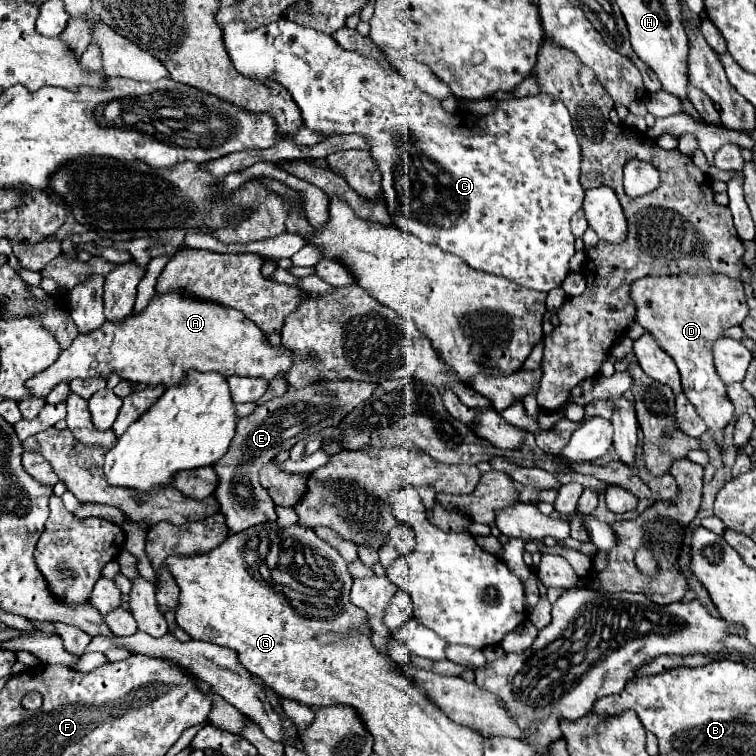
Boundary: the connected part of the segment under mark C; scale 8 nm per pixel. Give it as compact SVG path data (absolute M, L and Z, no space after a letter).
M281 17L275 23L269 23L265 27L257 27L253 31L249 31L245 27L245 23L231 23L229 27L225 27L223 31L223 41L227 47L227 53L235 65L235 69L251 79L257 81L265 81L267 77L273 77L275 81L279 81L295 99L295 103L301 109L303 121L309 129L313 131L321 131L325 135L333 135L333 133L359 133L365 135L369 139L371 145L371 155L379 165L379 171L383 175L383 195L385 195L385 203L387 203L387 211L393 217L395 225L413 233L415 237L419 237L425 243L431 245L439 245L443 251L453 253L457 257L461 257L467 265L471 265L473 269L481 269L493 275L501 275L507 277L523 287L529 289L537 289L537 291L551 291L555 287L561 287L563 279L569 275L569 261L575 255L575 237L571 233L571 217L573 213L577 213L583 205L583 185L581 185L581 147L577 141L577 135L573 131L573 123L571 123L571 115L567 111L567 107L555 99L549 93L537 93L533 97L523 97L523 99L509 99L509 101L499 101L495 113L489 113L485 117L477 117L469 111L457 109L455 113L447 113L439 99L423 93L421 89L417 89L413 85L411 79L393 73L389 69L383 69L377 61L363 57L359 53L351 53L341 49L333 37L319 33L315 29L307 29L301 27L293 21L289 21L287 17Z

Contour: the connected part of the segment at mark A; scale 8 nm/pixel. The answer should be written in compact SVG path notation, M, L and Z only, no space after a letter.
M169 291L169 293L155 293L147 307L141 313L131 313L125 317L125 321L105 321L99 329L89 333L79 333L71 347L59 355L59 359L41 375L35 375L29 379L29 391L33 391L35 397L47 397L49 391L65 381L65 379L89 379L89 377L107 377L111 371L119 373L121 379L145 383L149 387L155 387L163 383L165 387L171 387L173 383L179 383L185 377L185 371L197 369L197 371L219 371L223 377L229 375L249 375L249 377L263 377L265 381L271 381L277 373L287 375L287 369L291 365L291 355L285 351L285 347L273 349L257 329L253 321L249 321L241 311L233 307L225 307L215 301L195 299L191 295L183 295L181 291Z

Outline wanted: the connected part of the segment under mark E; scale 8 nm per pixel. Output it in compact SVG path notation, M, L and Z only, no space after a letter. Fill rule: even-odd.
M323 379L307 389L289 387L289 391L283 397L259 405L249 417L239 419L237 433L231 439L227 453L213 465L215 473L219 475L219 485L215 495L217 501L221 503L221 513L227 519L229 531L239 533L259 523L277 521L275 503L269 497L269 493L259 485L259 469L265 463L269 463L279 451L291 449L297 441L315 435L323 427L337 425L357 405L367 401L375 389L377 383L351 381L351 379L335 379L335 381ZM323 389L327 393L323 393Z

